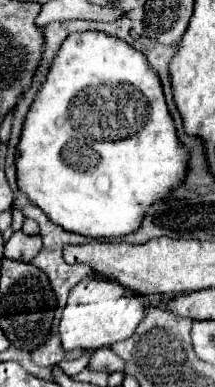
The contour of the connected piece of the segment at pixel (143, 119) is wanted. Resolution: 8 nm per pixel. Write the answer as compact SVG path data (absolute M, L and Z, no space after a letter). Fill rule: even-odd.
M104 32L70 34L22 126L16 158L20 190L64 230L90 238L126 236L142 226L142 218L154 202L164 202L176 186L186 182L188 160L190 150L176 134L162 82L150 70L146 56Z

